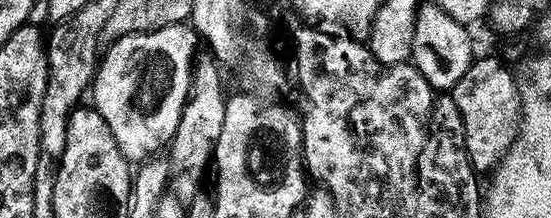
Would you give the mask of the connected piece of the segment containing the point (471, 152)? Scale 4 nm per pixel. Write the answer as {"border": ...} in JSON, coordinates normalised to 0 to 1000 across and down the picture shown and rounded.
{"border":[[[866,257],[844,353],[820,413],[820,450],[840,546],[849,729],[868,794],[891,789],[936,647],[944,578],[942,385],[906,257]]]}

